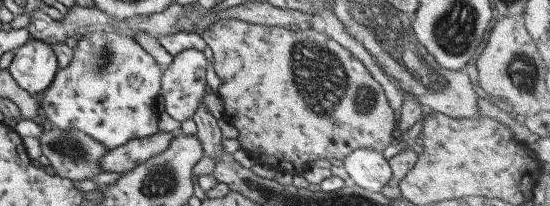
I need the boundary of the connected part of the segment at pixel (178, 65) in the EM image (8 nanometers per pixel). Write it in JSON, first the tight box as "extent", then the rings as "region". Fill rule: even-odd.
{"extent":[159,49,208,123],"region":[[[187,49],[175,54],[171,63],[162,71],[159,79],[159,95],[164,100],[164,111],[179,123],[192,118],[195,109],[199,106],[200,100],[205,95],[206,84],[205,68],[208,61],[203,55],[203,51]]]}

